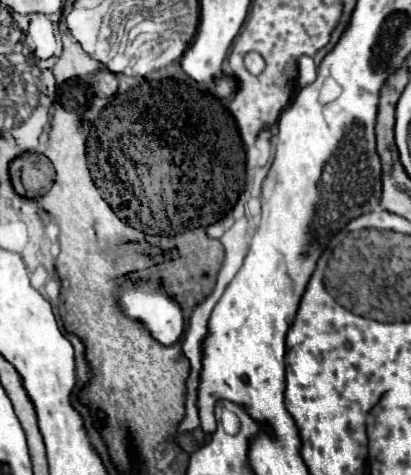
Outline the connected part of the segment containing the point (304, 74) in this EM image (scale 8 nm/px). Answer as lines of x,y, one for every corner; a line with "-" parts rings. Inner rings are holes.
301,57
299,59
299,85
301,87
309,85
311,81
315,81
315,75
317,75
315,61
311,57

